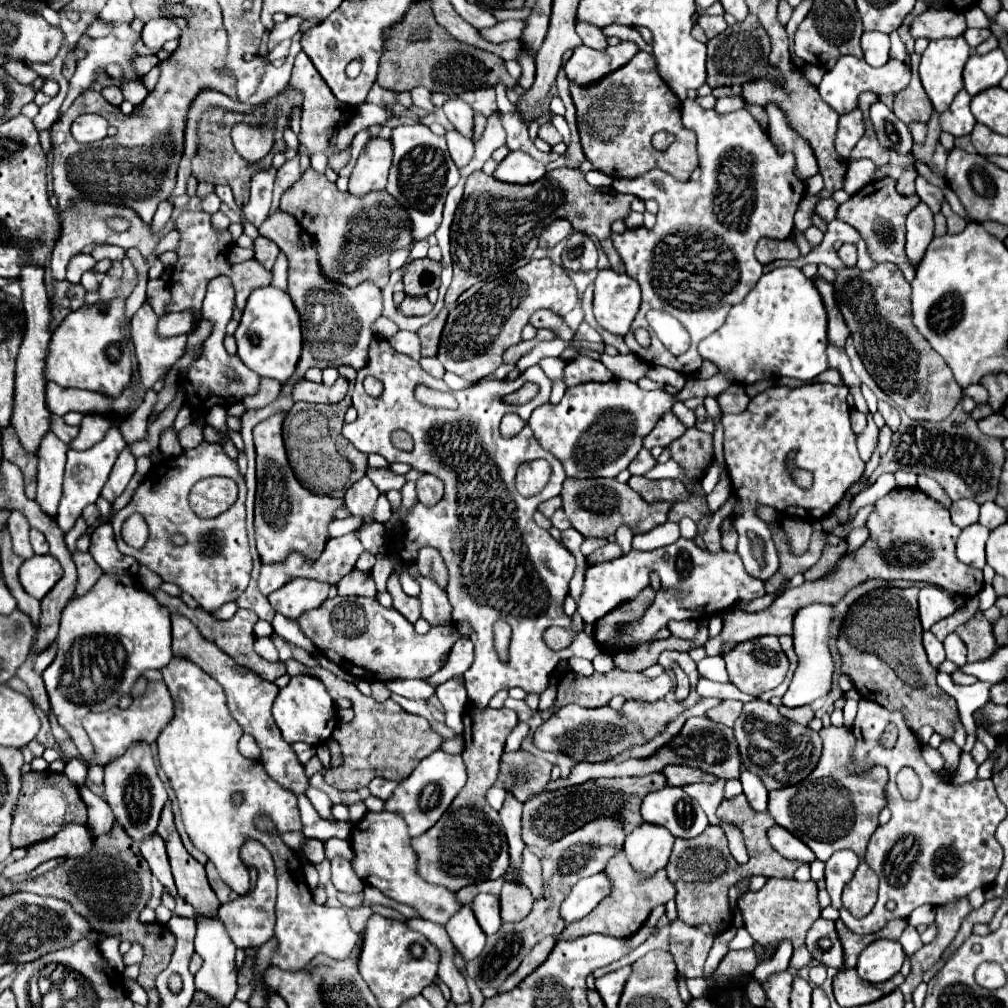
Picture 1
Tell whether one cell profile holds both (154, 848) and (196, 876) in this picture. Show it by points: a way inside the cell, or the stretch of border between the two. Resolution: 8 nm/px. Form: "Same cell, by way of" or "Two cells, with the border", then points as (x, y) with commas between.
Two cells, with the border (157, 834), (160, 835), (160, 837), (164, 840), (166, 851), (168, 854), (168, 859), (171, 865), (171, 872), (179, 896)

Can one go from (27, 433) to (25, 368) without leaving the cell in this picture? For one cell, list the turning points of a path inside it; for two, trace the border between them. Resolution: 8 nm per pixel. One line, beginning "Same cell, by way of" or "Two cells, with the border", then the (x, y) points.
Same cell, by way of (29, 432)

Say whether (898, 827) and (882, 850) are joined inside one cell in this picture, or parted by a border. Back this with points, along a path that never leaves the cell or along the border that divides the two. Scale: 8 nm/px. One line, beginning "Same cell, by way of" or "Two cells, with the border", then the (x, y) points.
Same cell, by way of (892, 839)

